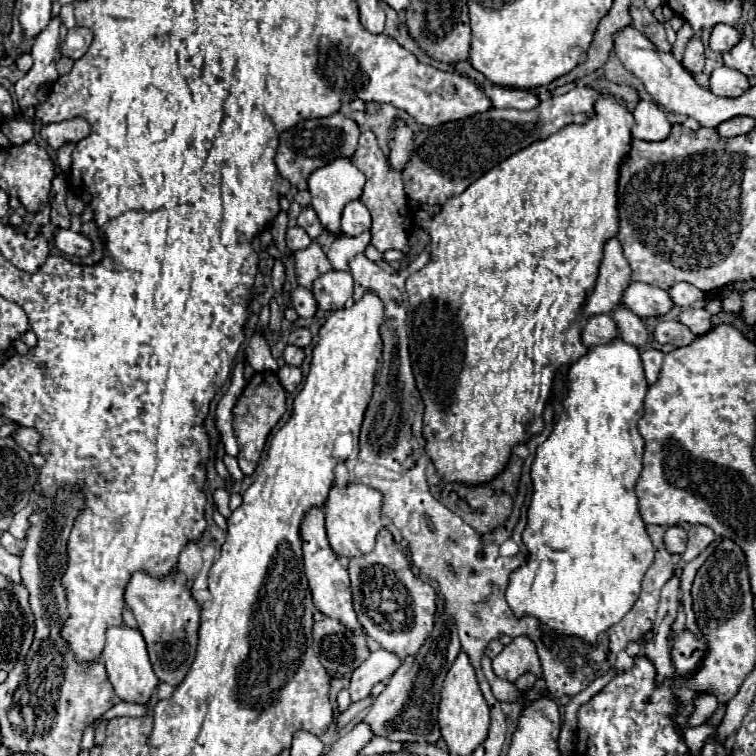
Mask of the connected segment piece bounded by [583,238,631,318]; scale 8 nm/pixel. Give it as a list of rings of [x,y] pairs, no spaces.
[[[617,238],[607,240],[597,284],[583,306],[585,318],[591,318],[595,314],[613,312],[621,304],[623,290],[631,282],[629,278],[631,278],[631,266],[627,264],[623,256],[619,240]]]

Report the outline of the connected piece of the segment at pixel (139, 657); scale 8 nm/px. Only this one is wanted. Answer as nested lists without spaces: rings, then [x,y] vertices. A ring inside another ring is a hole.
[[[129,626],[109,628],[107,630],[107,644],[105,644],[105,650],[103,650],[101,658],[103,658],[105,666],[107,666],[107,676],[109,676],[111,684],[113,684],[113,688],[115,688],[115,694],[121,700],[145,704],[151,698],[151,694],[155,692],[159,680],[157,680],[155,672],[151,670],[145,640],[143,640],[143,636],[141,636],[141,632],[137,628],[129,628]]]

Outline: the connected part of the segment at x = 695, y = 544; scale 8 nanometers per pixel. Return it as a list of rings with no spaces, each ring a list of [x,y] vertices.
[[[695,524],[691,526],[689,530],[689,544],[687,544],[687,550],[683,554],[683,560],[685,562],[691,562],[694,558],[697,558],[711,542],[715,540],[715,534],[709,526],[701,526],[701,524]]]

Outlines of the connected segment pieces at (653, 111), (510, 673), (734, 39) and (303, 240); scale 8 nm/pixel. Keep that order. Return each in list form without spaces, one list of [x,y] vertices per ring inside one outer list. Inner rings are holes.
[[[639,102],[633,110],[635,126],[631,130],[635,140],[647,140],[647,142],[659,142],[667,140],[671,134],[671,124],[665,118],[665,112],[655,102]]]
[[[525,636],[513,638],[513,642],[505,646],[499,656],[493,658],[493,672],[509,682],[515,682],[525,672],[533,672],[537,678],[540,678],[541,662],[535,652],[535,644]]]
[[[717,24],[711,32],[711,38],[709,38],[709,48],[713,52],[727,52],[731,50],[733,46],[737,46],[741,40],[745,38],[743,32],[739,32],[737,28],[729,26],[729,24]]]
[[[299,226],[295,228],[289,228],[287,230],[287,246],[295,252],[295,250],[301,250],[301,248],[307,248],[311,244],[311,238],[307,236],[307,232]]]

